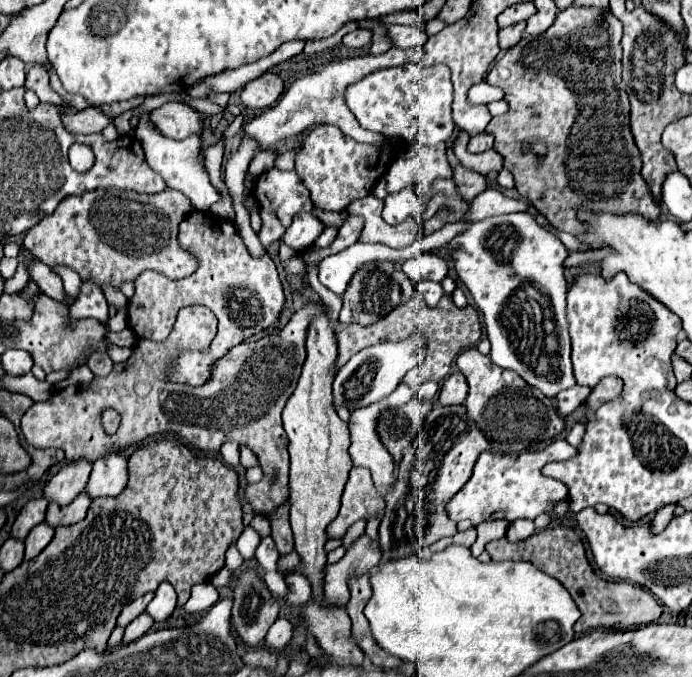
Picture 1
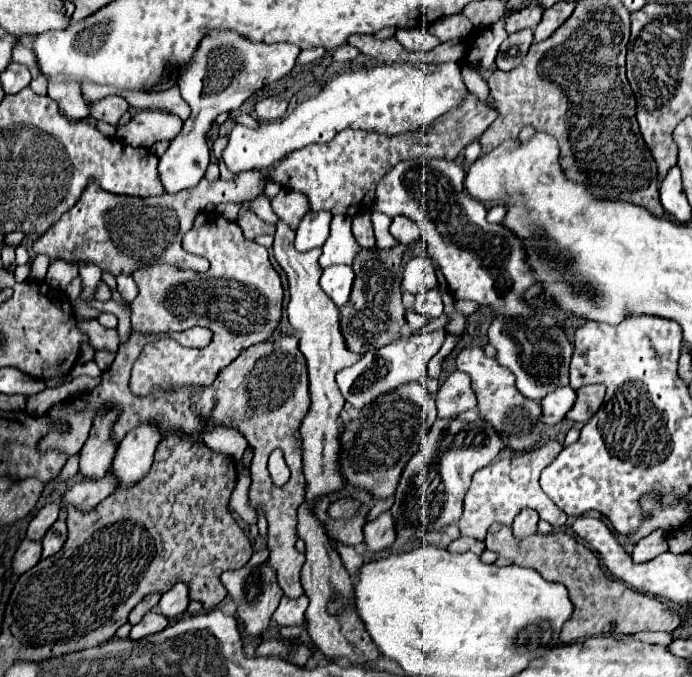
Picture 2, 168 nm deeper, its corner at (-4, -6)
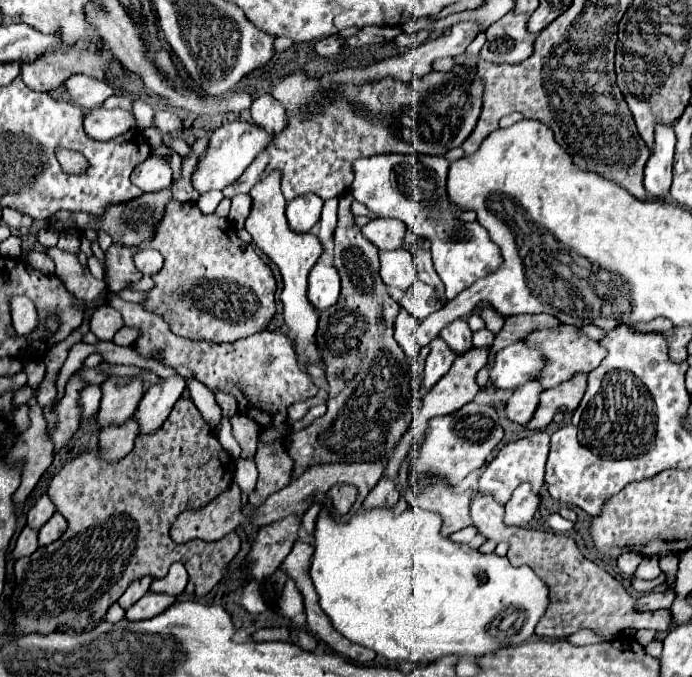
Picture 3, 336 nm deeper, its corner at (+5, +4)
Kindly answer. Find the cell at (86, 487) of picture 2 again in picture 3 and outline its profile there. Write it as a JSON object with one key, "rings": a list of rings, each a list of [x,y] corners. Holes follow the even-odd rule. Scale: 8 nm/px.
{"rings":[[[134,419],[126,421],[120,427],[108,427],[100,431],[98,437],[98,457],[102,461],[120,461],[122,457],[126,457],[132,447],[134,447],[134,439],[138,435],[138,425]]]}

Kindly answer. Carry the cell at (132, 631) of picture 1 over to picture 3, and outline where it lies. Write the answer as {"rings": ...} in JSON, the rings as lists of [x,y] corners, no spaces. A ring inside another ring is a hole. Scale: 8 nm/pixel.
{"rings":[[[160,593],[144,595],[140,601],[136,601],[136,603],[126,611],[126,619],[128,619],[128,621],[152,619],[152,617],[156,617],[158,613],[164,613],[174,601],[176,601],[176,597],[168,597],[168,595],[160,595]]]}

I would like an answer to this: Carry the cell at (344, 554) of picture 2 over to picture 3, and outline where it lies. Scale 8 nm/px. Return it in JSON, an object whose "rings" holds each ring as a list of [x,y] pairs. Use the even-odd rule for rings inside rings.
{"rings":[[[314,503],[314,505],[304,513],[304,517],[302,517],[302,527],[304,527],[304,531],[306,531],[310,537],[314,537],[314,529],[316,529],[318,513],[320,513],[320,505]]]}

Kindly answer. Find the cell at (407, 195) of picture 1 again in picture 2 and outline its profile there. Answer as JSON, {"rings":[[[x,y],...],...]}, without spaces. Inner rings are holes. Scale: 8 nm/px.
{"rings":[[[395,217],[391,223],[391,235],[399,245],[413,245],[419,239],[419,227],[407,217]]]}

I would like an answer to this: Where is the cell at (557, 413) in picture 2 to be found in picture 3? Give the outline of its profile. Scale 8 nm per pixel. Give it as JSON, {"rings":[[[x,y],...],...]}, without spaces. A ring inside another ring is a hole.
{"rings":[[[530,381],[530,383],[524,383],[524,385],[516,387],[514,395],[506,401],[508,419],[526,425],[536,413],[542,391],[544,389],[542,389],[542,385],[538,381]]]}

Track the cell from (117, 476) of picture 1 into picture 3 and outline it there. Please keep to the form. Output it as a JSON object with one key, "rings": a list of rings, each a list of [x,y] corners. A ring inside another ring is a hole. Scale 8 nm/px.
{"rings":[[[180,375],[168,377],[158,385],[150,385],[136,411],[134,421],[138,423],[138,435],[150,435],[166,421],[168,413],[172,411],[172,405],[178,401],[178,397],[184,391],[184,379]]]}

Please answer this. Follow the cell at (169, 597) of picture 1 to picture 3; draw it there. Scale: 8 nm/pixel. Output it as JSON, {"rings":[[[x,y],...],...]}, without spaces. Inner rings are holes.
{"rings":[[[174,563],[166,577],[154,579],[150,585],[152,593],[164,593],[164,595],[180,595],[188,583],[188,573],[182,563]]]}

